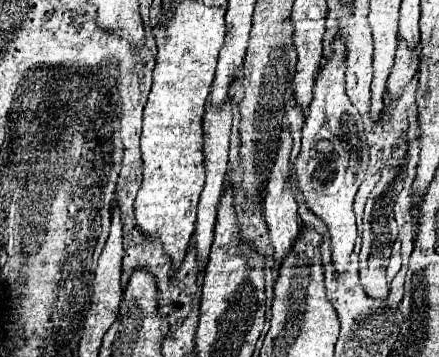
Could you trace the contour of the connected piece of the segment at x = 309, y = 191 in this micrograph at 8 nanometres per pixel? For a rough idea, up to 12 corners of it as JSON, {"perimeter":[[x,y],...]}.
{"perimeter":[[344,44],[318,72],[296,186],[326,224],[332,266],[356,240],[370,154],[344,92]]}

